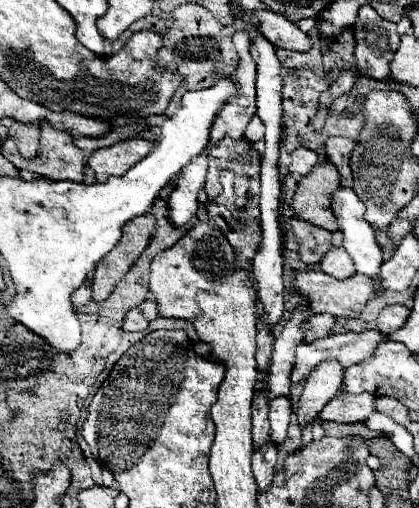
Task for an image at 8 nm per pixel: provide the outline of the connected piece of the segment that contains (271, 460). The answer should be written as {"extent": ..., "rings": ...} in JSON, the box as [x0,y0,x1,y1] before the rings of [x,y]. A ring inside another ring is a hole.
{"extent":[253,442,277,492],"rings":[[[271,442],[263,446],[263,452],[253,452],[253,476],[259,492],[265,492],[273,484],[275,462],[277,462],[277,446]]]}

